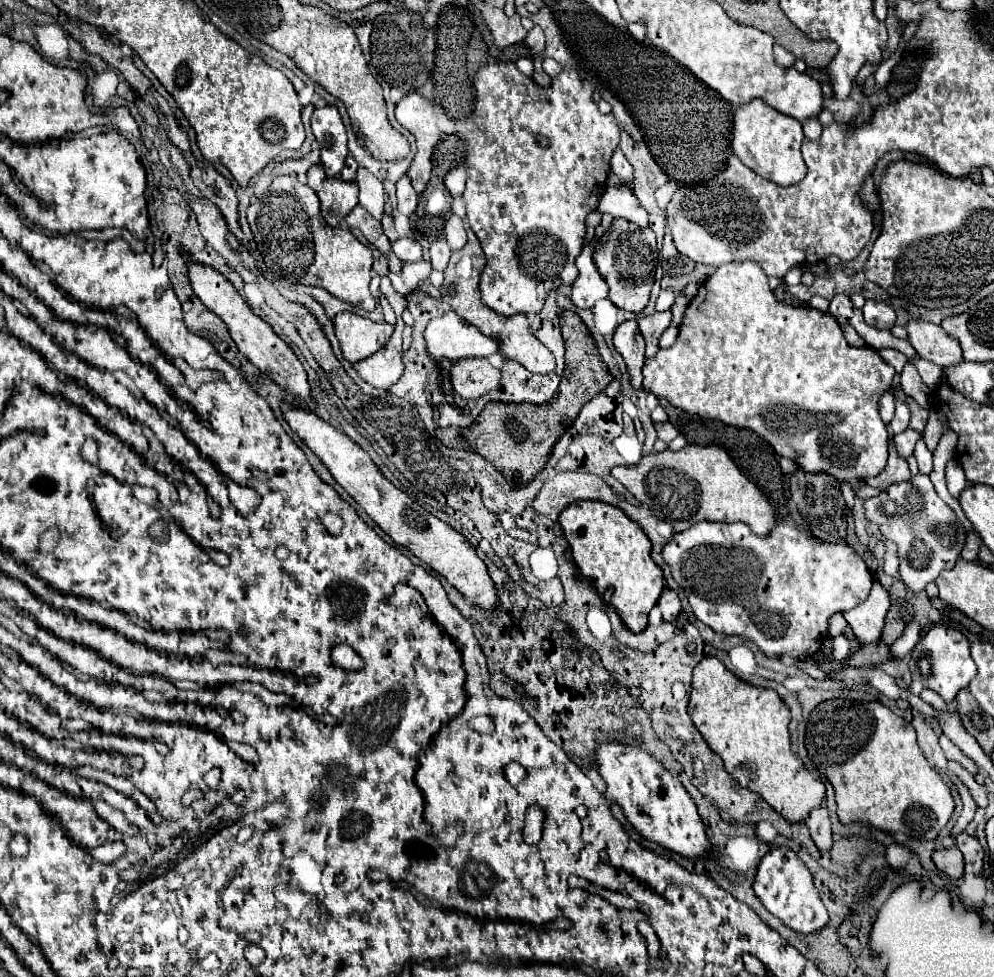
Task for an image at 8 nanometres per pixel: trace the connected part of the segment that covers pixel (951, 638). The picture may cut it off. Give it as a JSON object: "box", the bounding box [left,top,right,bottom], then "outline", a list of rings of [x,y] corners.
{"box":[908,625,976,703],"outline":[[[934,625],[920,639],[920,643],[914,647],[914,651],[910,655],[908,665],[910,665],[914,685],[922,685],[924,689],[936,691],[946,703],[950,703],[960,689],[968,687],[968,683],[976,675],[976,665],[970,657],[968,639],[958,629],[950,629],[950,627],[944,627],[944,625]]]}

